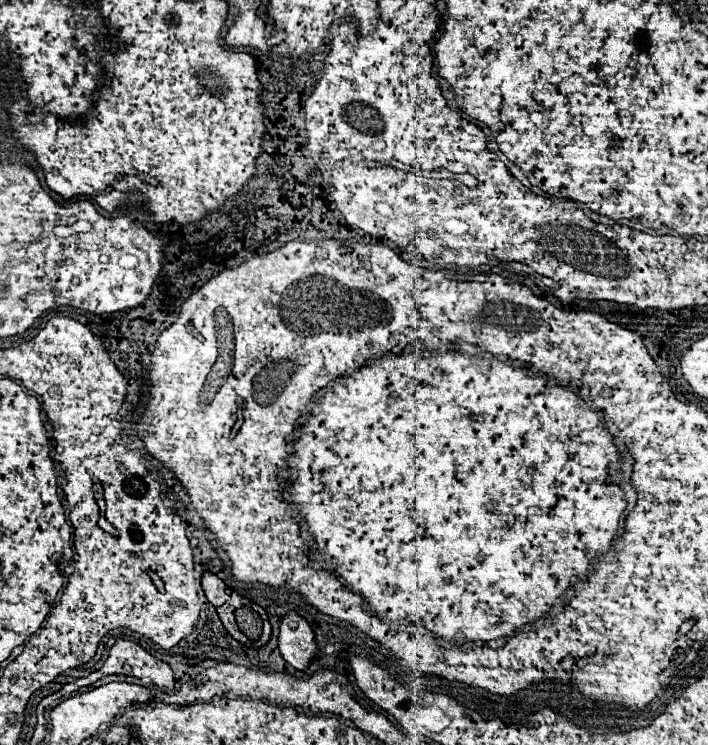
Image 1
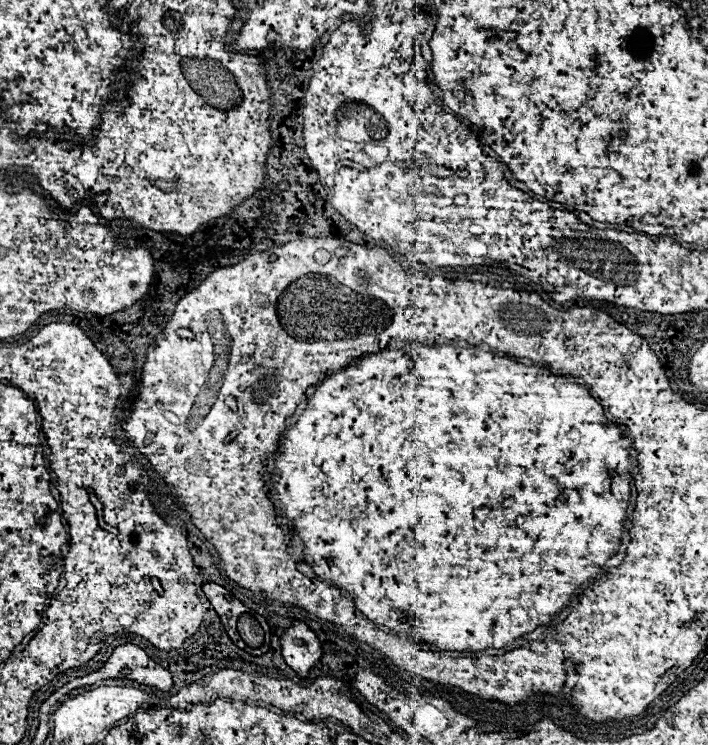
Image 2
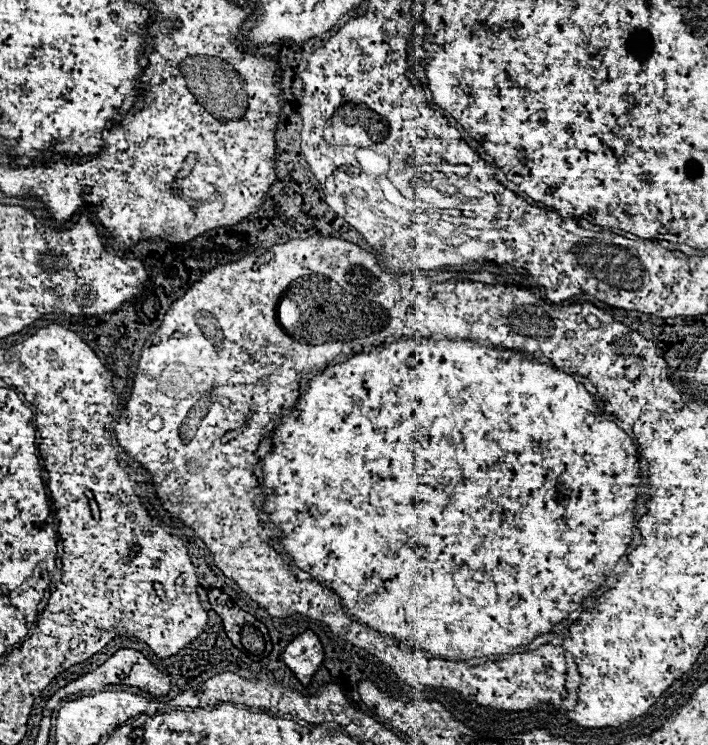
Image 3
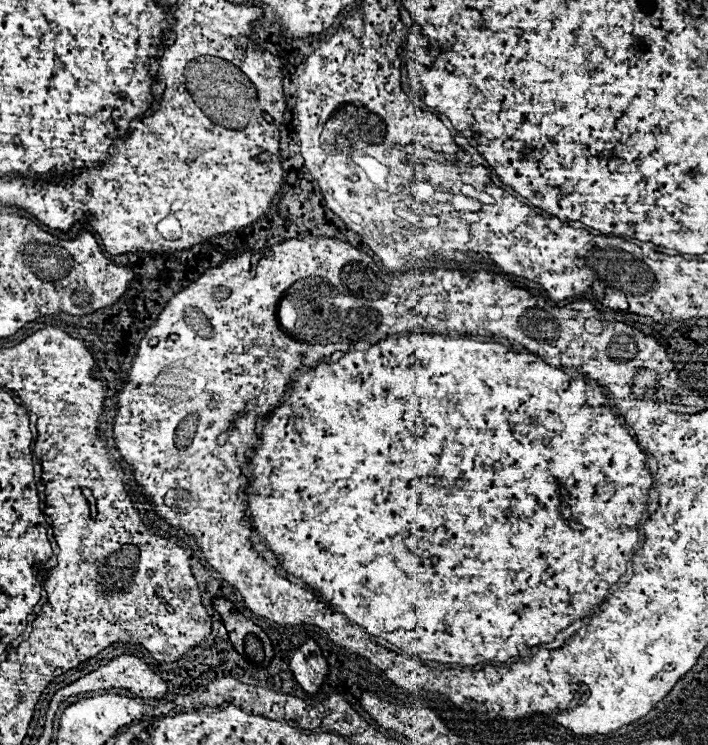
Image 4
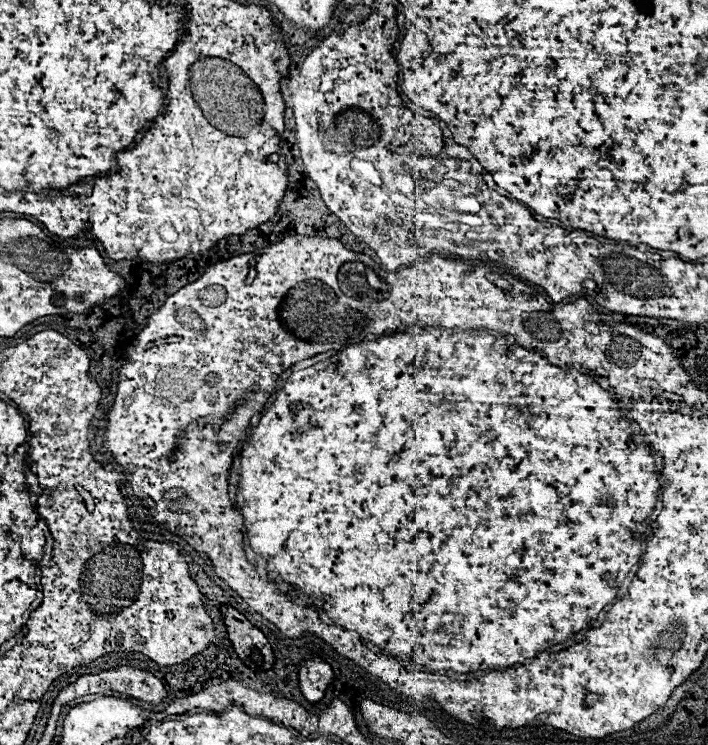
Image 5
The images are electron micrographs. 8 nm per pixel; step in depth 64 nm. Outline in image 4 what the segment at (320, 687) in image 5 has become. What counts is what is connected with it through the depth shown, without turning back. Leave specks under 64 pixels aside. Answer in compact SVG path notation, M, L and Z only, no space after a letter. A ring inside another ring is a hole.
M308 638L290 652L290 668L304 692L316 694L328 672L328 664L314 638Z

